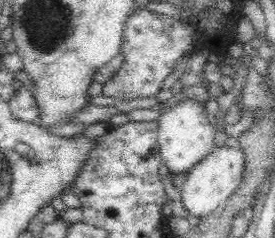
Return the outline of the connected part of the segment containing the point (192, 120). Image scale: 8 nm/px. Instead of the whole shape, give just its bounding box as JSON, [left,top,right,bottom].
[158,98,215,174]

